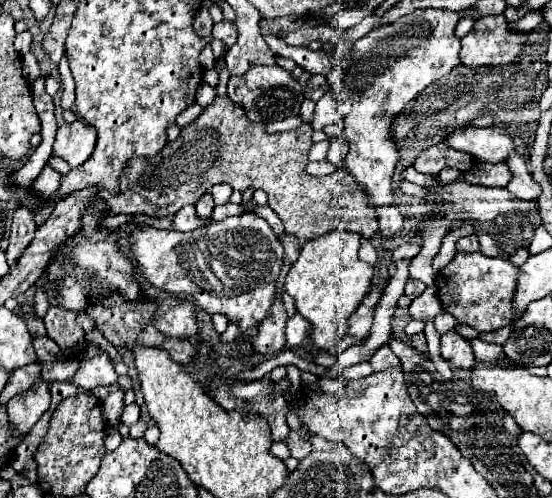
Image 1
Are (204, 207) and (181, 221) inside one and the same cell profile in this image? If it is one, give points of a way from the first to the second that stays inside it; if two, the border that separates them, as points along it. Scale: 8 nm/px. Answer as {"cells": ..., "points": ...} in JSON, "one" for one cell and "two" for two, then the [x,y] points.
{"cells":"two","points":[[195,204],[196,215],[198,215],[198,217],[201,217],[202,219],[211,218]]}

